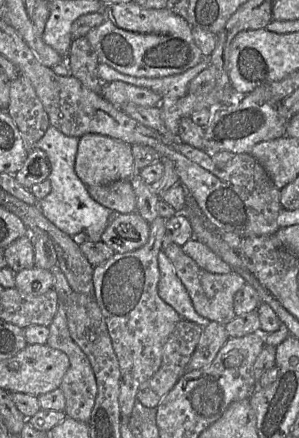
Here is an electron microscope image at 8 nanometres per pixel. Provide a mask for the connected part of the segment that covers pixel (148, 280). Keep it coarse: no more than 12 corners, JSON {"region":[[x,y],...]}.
{"region":[[167,219],[93,270],[121,422],[181,319],[158,294]]}

